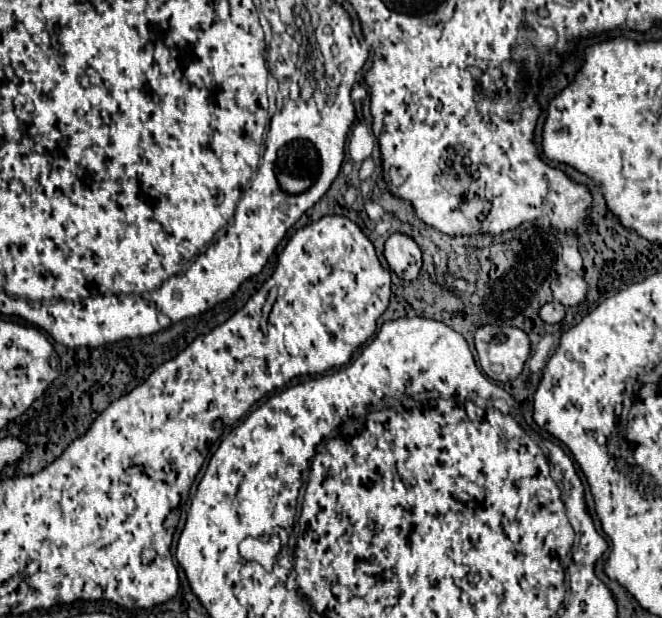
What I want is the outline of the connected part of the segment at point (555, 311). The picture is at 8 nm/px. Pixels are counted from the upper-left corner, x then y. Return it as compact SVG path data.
M549 301L539 309L539 317L545 323L559 323L565 317L565 309L563 309L563 305L559 301Z

